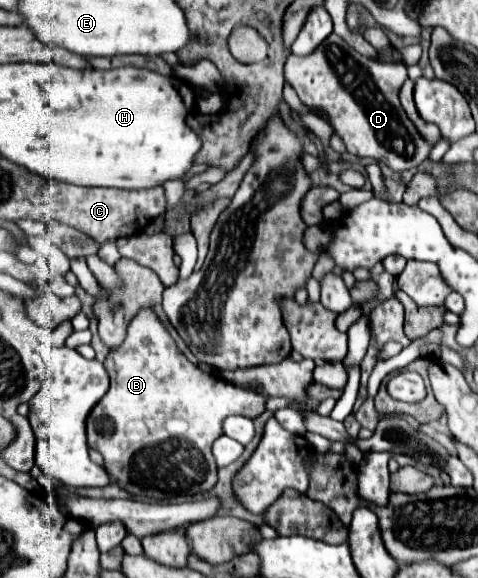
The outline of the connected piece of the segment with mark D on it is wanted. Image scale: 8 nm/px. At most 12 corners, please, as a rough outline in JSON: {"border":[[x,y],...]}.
{"border":[[331,33],[287,59],[285,81],[321,107],[347,153],[393,171],[431,145],[399,103],[403,63]]}

